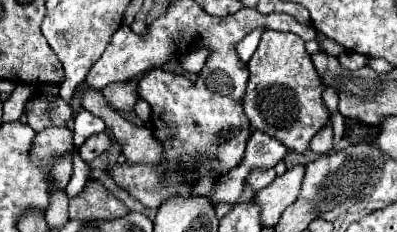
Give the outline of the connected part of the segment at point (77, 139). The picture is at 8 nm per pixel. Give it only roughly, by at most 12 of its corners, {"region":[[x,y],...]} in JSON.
{"region":[[82,110],[74,118],[74,144],[106,130],[104,120]]}

